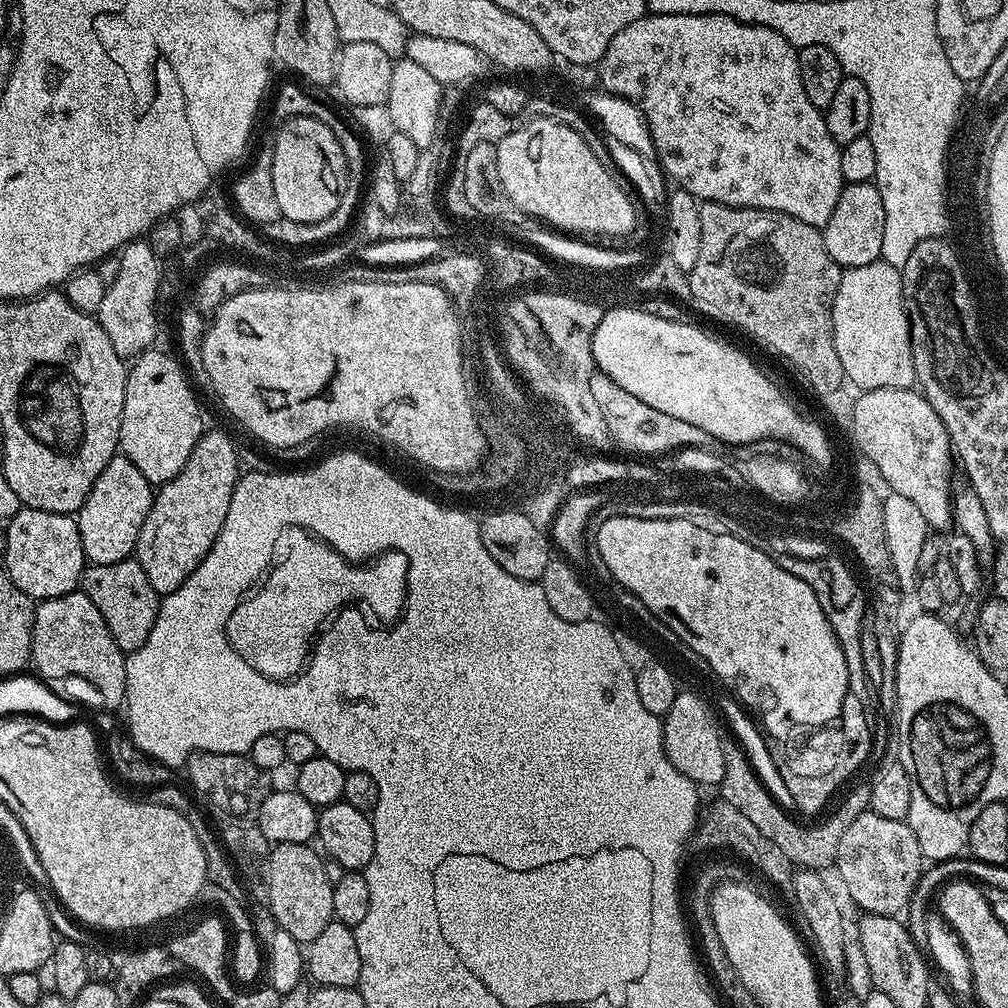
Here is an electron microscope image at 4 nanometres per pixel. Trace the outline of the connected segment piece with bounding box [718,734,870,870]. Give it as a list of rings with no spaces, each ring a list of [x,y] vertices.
[[[731,734],[722,735],[722,759],[726,762],[726,766],[722,773],[722,782],[718,786],[718,792],[724,799],[721,801],[734,810],[746,814],[746,817],[762,830],[762,834],[766,834],[766,837],[782,850],[782,854],[801,869],[824,870],[827,864],[829,867],[835,861],[842,830],[846,830],[846,826],[850,826],[850,822],[854,822],[858,814],[869,811],[870,783],[862,782],[841,802],[840,809],[829,820],[824,820],[813,828],[803,828],[788,817],[789,813],[781,808],[779,802],[763,787],[750,762],[744,756],[736,737]]]

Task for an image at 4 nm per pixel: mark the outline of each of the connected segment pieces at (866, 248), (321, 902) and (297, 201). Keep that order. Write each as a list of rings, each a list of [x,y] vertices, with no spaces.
[[[845,183],[842,194],[838,194],[838,206],[834,206],[834,214],[830,214],[830,222],[822,229],[826,250],[830,250],[830,258],[839,264],[841,269],[854,266],[866,266],[880,259],[882,254],[882,234],[886,230],[886,210],[882,207],[882,194],[875,183]]]
[[[277,844],[262,868],[262,881],[268,887],[266,907],[276,927],[286,930],[302,946],[312,944],[334,920],[333,885],[326,878],[321,853],[313,848],[308,844]]]
[[[290,116],[272,144],[272,177],[283,219],[316,223],[332,215],[348,184],[348,158],[338,138],[322,122],[309,116]]]

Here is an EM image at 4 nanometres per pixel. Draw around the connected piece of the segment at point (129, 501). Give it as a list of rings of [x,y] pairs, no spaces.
[[[123,454],[113,456],[112,461],[106,466],[106,470],[102,470],[102,474],[98,474],[86,502],[80,507],[78,513],[82,550],[88,564],[122,562],[135,553],[138,534],[142,534],[142,522],[146,522],[146,514],[150,514],[153,495],[153,484],[144,477],[142,470],[138,470],[138,466],[134,466],[134,462],[130,462]]]

